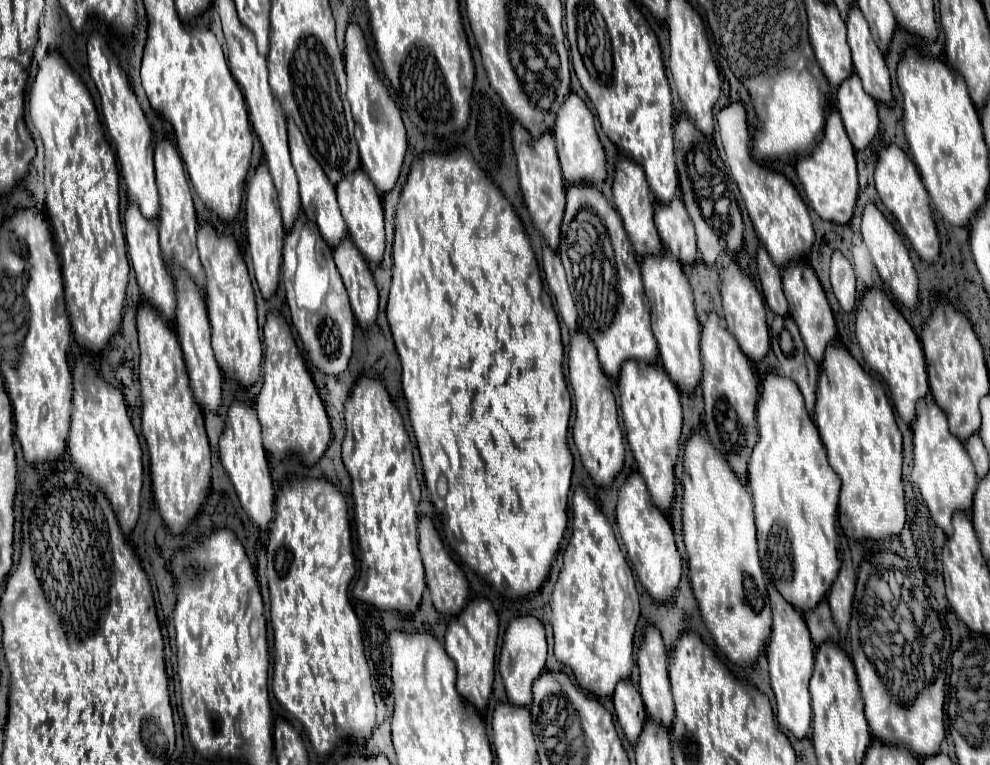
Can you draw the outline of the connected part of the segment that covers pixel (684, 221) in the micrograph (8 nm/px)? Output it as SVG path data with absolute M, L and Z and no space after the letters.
M680 197L670 203L654 203L654 223L662 245L680 259L682 265L694 263L698 257L694 223Z

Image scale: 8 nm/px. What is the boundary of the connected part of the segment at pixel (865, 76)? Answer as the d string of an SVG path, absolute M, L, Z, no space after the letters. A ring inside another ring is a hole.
M856 3L850 5L846 25L848 25L848 45L852 49L854 71L862 79L864 91L872 95L876 101L892 105L890 73L884 63L884 53L874 43L868 23L862 11L858 11Z

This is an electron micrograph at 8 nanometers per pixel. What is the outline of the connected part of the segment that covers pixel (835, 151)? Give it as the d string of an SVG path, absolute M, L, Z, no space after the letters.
M832 107L828 113L824 139L816 145L816 149L806 157L800 159L796 165L798 179L806 191L806 197L810 199L814 211L824 221L834 223L848 223L852 219L852 211L858 197L858 173L856 173L856 157L854 147L846 135L846 129L842 127L842 119L838 115L838 109Z

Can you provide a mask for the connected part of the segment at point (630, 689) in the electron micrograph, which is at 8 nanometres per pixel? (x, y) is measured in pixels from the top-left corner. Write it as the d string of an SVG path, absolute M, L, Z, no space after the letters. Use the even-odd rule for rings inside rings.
M622 679L622 683L618 683L614 691L614 707L624 735L628 737L628 741L636 743L648 715L646 707L642 707L642 697L638 689L628 679Z

